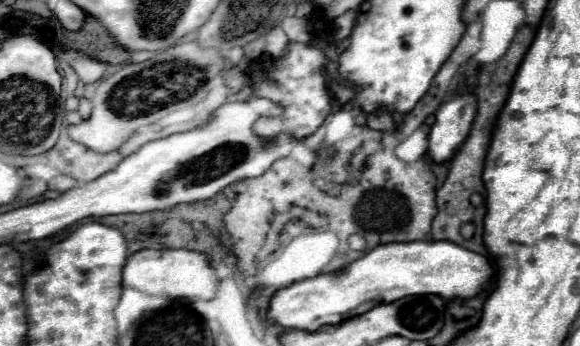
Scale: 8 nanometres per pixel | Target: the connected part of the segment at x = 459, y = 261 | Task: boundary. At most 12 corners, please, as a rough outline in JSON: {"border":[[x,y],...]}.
{"border":[[452,241],[380,245],[280,289],[268,319],[336,325],[408,295],[470,299],[488,257]]}

